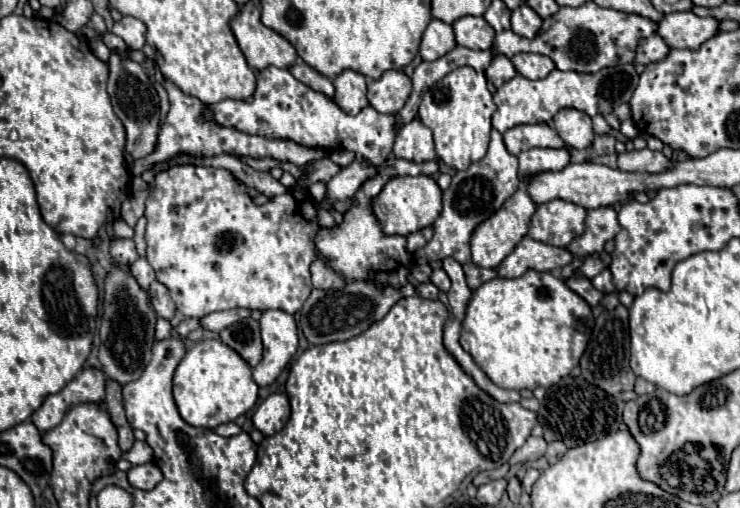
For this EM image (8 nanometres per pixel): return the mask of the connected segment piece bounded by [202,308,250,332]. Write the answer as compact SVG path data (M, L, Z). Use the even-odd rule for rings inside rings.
M244 308L214 312L214 314L208 314L202 318L202 326L212 330L212 332L220 332L222 328L226 328L226 326L230 326L242 318L248 318L248 316L250 316L250 310L244 310Z

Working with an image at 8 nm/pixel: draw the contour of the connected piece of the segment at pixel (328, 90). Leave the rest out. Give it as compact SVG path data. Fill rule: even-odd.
M298 62L298 64L294 64L294 66L290 68L290 72L292 72L292 76L294 76L296 80L304 82L304 84L310 86L312 90L322 92L322 94L328 96L328 98L334 96L334 86L332 86L332 82L330 82L326 76L322 76L318 70L314 70L312 66L308 66L308 64L304 64L304 62Z

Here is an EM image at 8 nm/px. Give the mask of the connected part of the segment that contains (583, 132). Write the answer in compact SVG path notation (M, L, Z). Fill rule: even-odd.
M562 108L554 116L554 128L564 140L564 144L570 148L588 148L592 144L592 120L580 110Z

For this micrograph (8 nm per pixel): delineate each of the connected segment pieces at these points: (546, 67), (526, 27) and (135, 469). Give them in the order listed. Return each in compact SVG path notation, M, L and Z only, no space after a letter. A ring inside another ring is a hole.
M516 54L512 58L512 64L520 76L530 78L530 80L546 78L556 68L552 58L542 56L542 54Z
M526 4L512 10L512 30L524 38L534 38L542 26L542 18Z
M148 462L142 466L132 466L128 470L128 482L140 490L152 490L160 480L162 480L162 472L154 462Z

